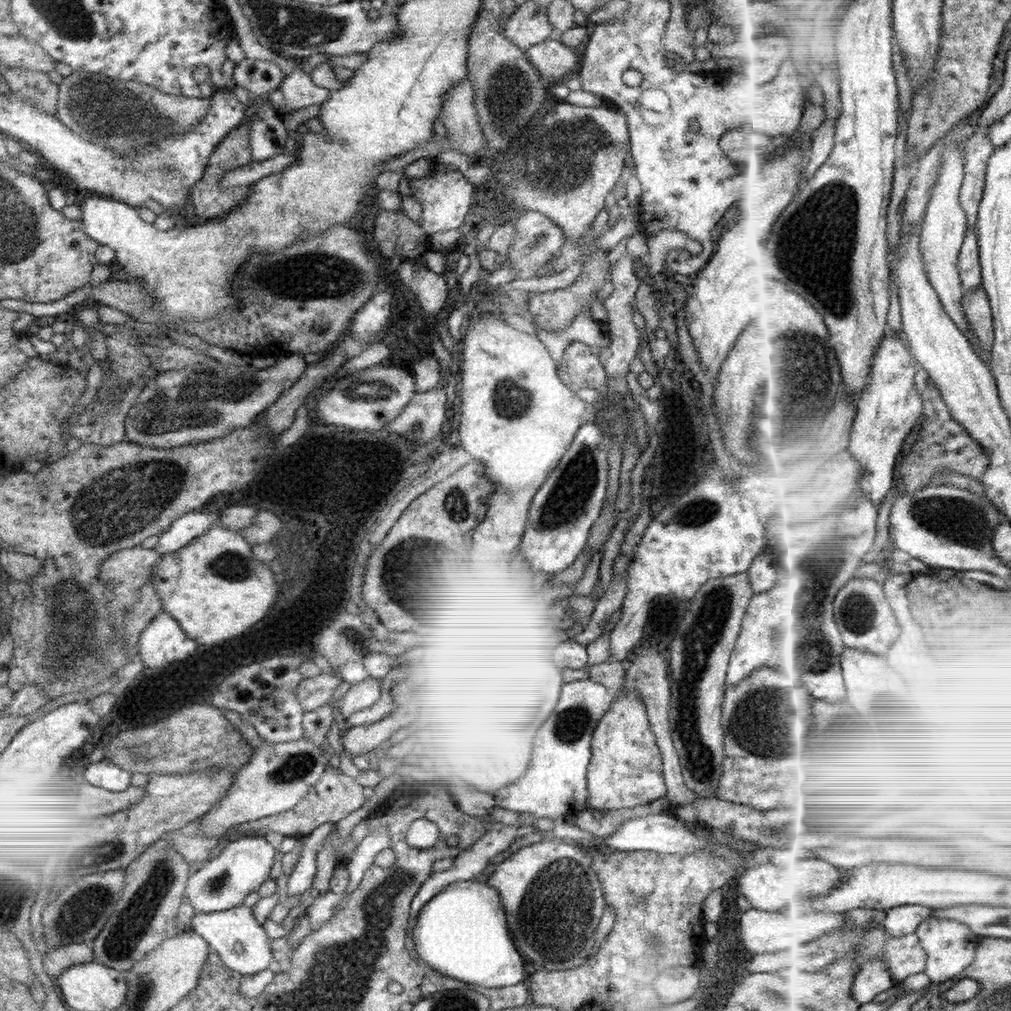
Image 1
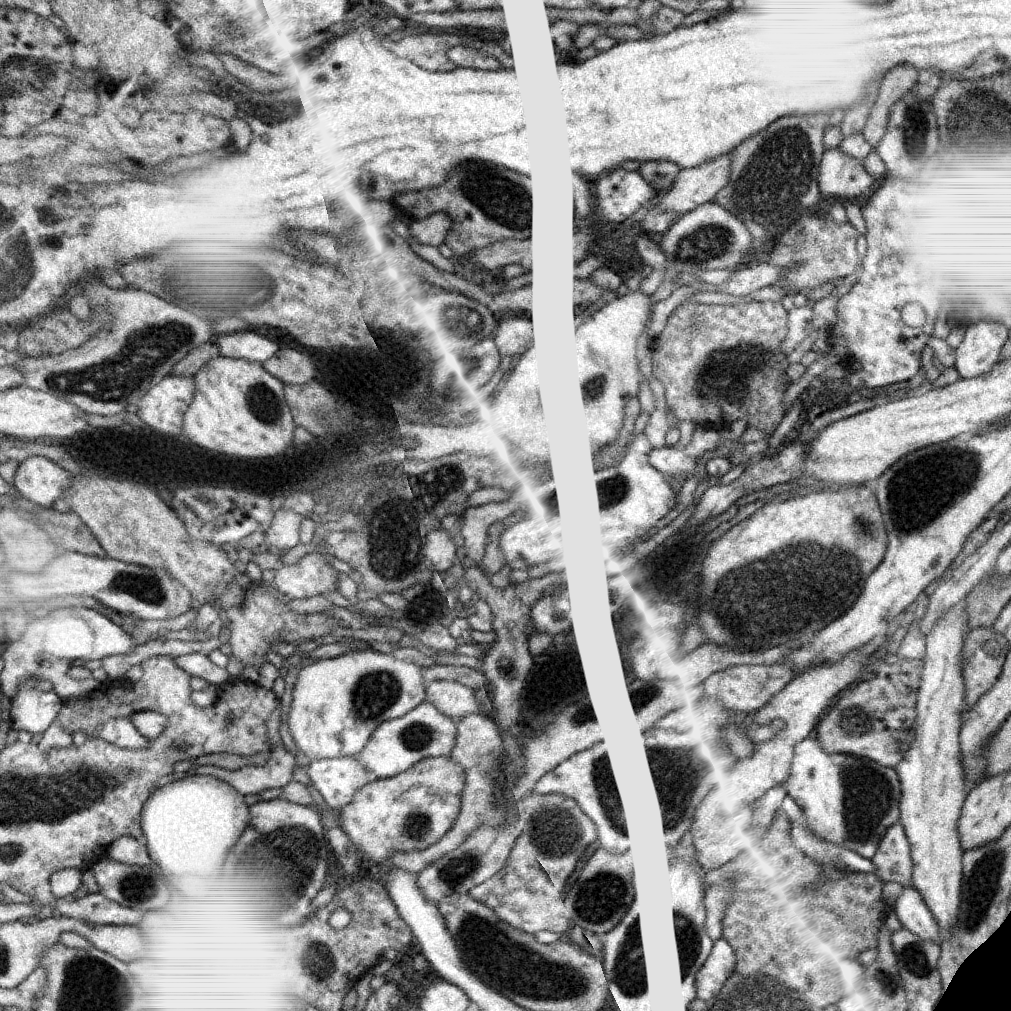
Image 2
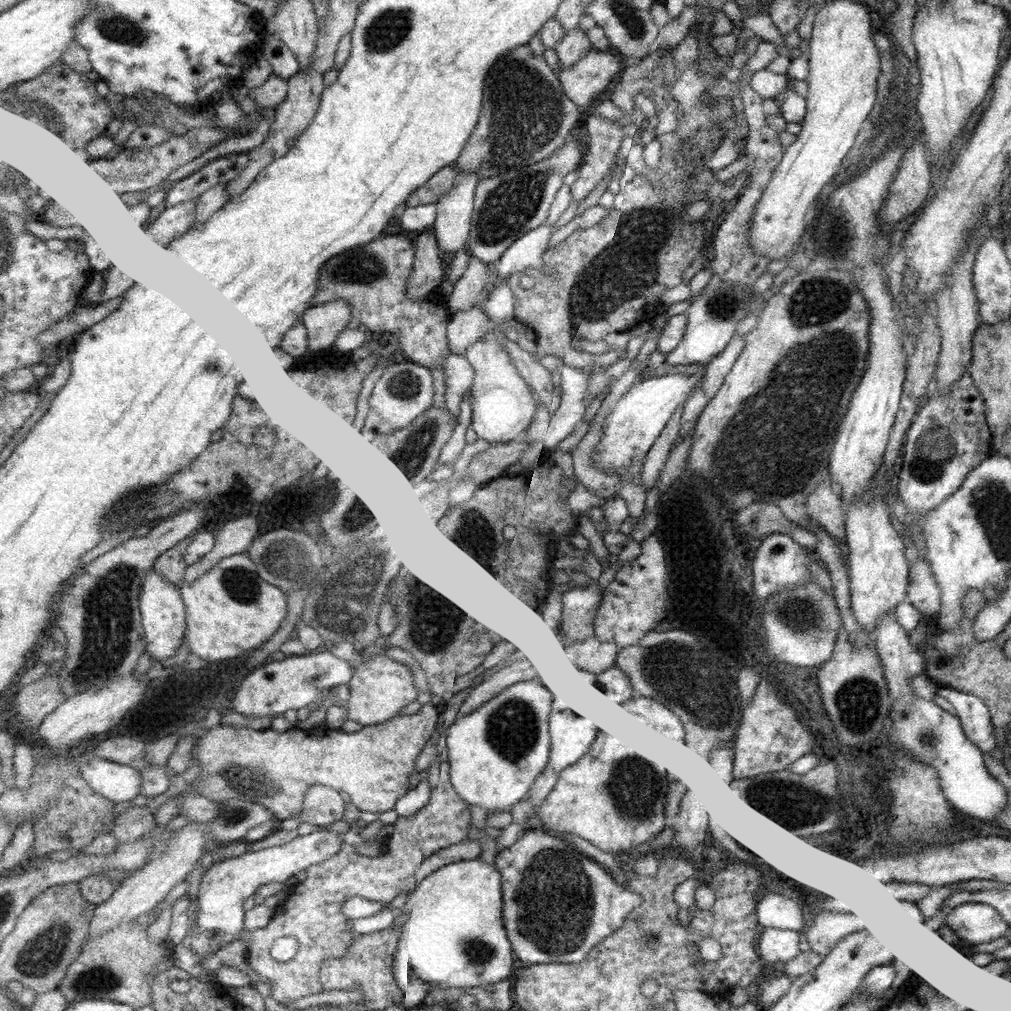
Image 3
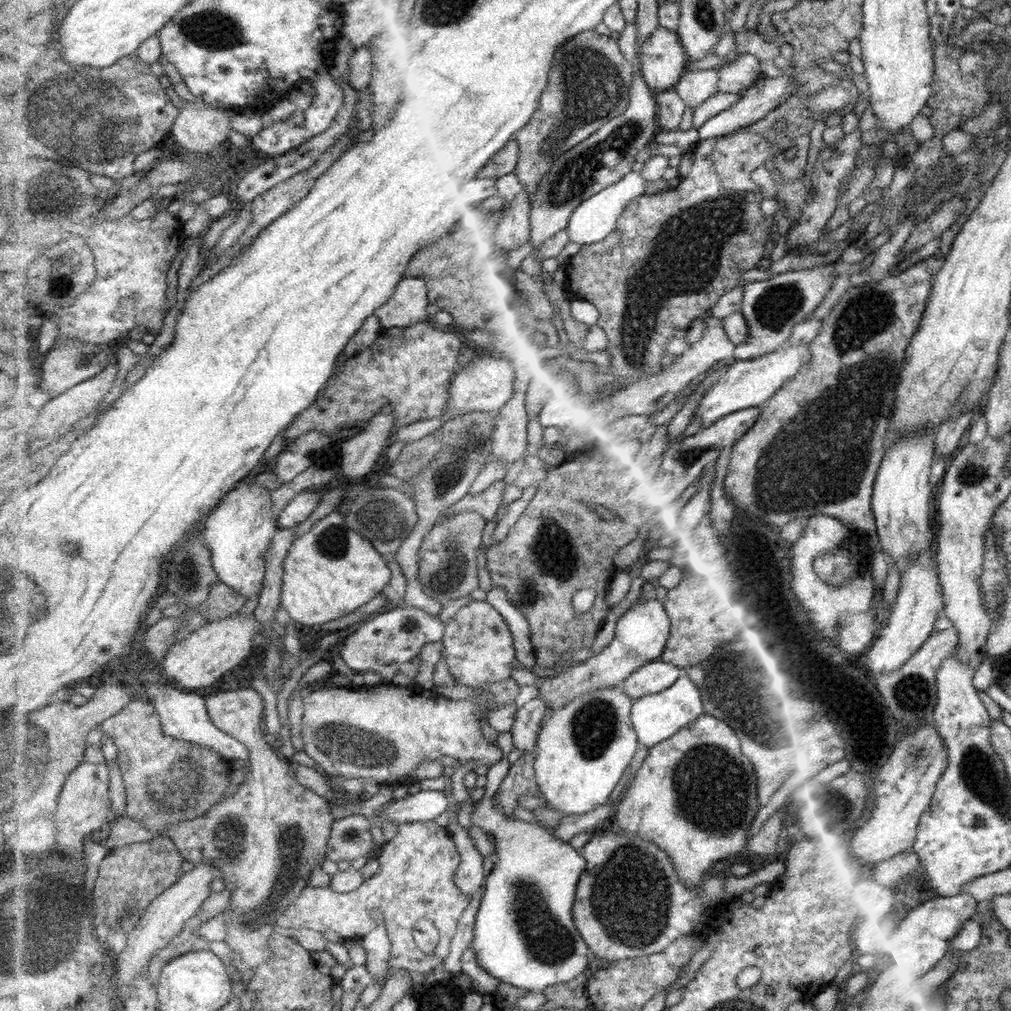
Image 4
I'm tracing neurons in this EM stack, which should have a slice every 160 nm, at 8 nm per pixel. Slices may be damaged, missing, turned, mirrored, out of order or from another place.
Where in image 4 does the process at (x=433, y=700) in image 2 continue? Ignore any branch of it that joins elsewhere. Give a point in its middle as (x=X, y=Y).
(x=660, y=676)

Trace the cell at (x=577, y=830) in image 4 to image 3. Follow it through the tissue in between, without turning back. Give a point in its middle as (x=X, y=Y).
(x=470, y=850)

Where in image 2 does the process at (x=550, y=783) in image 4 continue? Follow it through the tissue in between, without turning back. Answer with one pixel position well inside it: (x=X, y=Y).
(x=337, y=707)

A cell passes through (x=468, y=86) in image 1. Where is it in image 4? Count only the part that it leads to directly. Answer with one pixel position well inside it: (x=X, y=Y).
(x=516, y=231)

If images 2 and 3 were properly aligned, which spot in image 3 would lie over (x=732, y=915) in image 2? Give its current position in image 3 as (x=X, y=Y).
(x=946, y=671)

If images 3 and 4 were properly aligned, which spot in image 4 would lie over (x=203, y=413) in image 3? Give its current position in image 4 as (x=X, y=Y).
(x=291, y=372)

